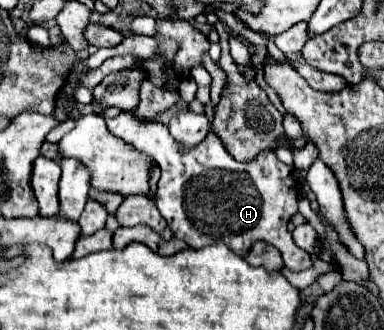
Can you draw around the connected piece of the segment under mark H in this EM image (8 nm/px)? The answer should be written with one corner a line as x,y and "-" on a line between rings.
120,112
114,118
104,116
104,122
108,124
108,130
114,136
124,138
126,142
134,144
138,150
148,150
148,154
158,162
162,176
158,180
158,192
156,192
156,204
160,214
166,218
168,226
174,232
174,238
180,238
190,244
190,248
204,248
216,242
224,242
236,256
246,256
254,242
262,240
274,248
280,250
284,266
292,272
302,272
312,266
310,254
302,252
288,232
288,222
298,212
298,200
300,200
300,186
294,180
294,168
282,164
274,152
262,152
252,162
238,162
234,160
224,148
218,136
212,132
202,140
202,144
196,144
194,148
182,148
178,142
172,140
168,128
162,122
144,122
134,118
130,112

